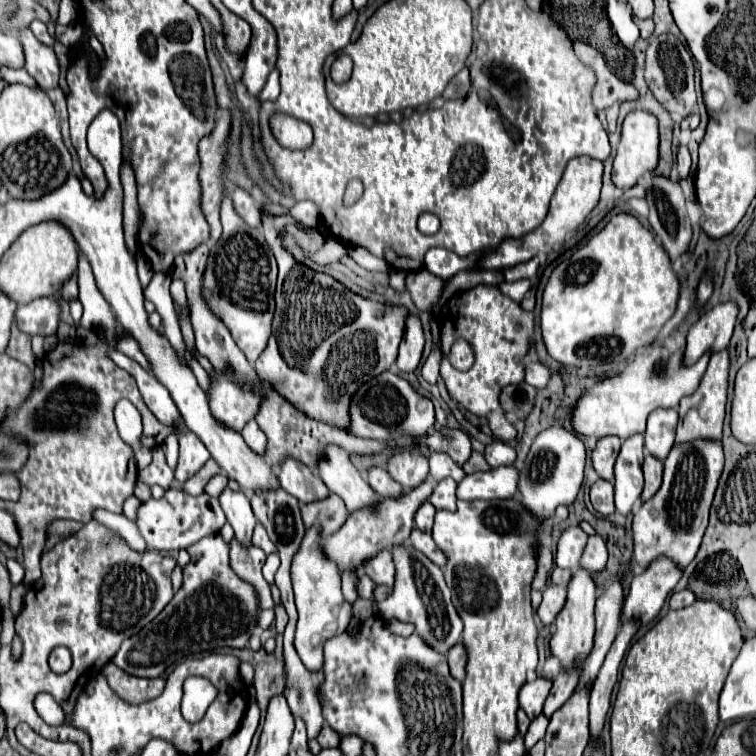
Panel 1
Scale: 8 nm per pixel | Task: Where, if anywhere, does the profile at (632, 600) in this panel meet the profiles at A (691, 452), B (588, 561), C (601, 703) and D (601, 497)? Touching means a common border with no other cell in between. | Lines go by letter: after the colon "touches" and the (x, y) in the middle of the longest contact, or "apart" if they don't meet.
A: touches (664, 557)
B: apart
C: touches (630, 620)
D: apart

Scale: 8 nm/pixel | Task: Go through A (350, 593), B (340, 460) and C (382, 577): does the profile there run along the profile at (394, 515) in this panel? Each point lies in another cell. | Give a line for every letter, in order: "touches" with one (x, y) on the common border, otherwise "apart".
A: touches (351, 568)
B: touches (361, 508)
C: touches (374, 556)

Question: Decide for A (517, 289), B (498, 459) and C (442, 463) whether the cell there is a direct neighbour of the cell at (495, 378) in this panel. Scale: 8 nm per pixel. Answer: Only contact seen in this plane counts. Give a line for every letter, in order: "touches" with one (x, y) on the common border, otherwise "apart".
A: touches (506, 295)
B: touches (503, 441)
C: apart

